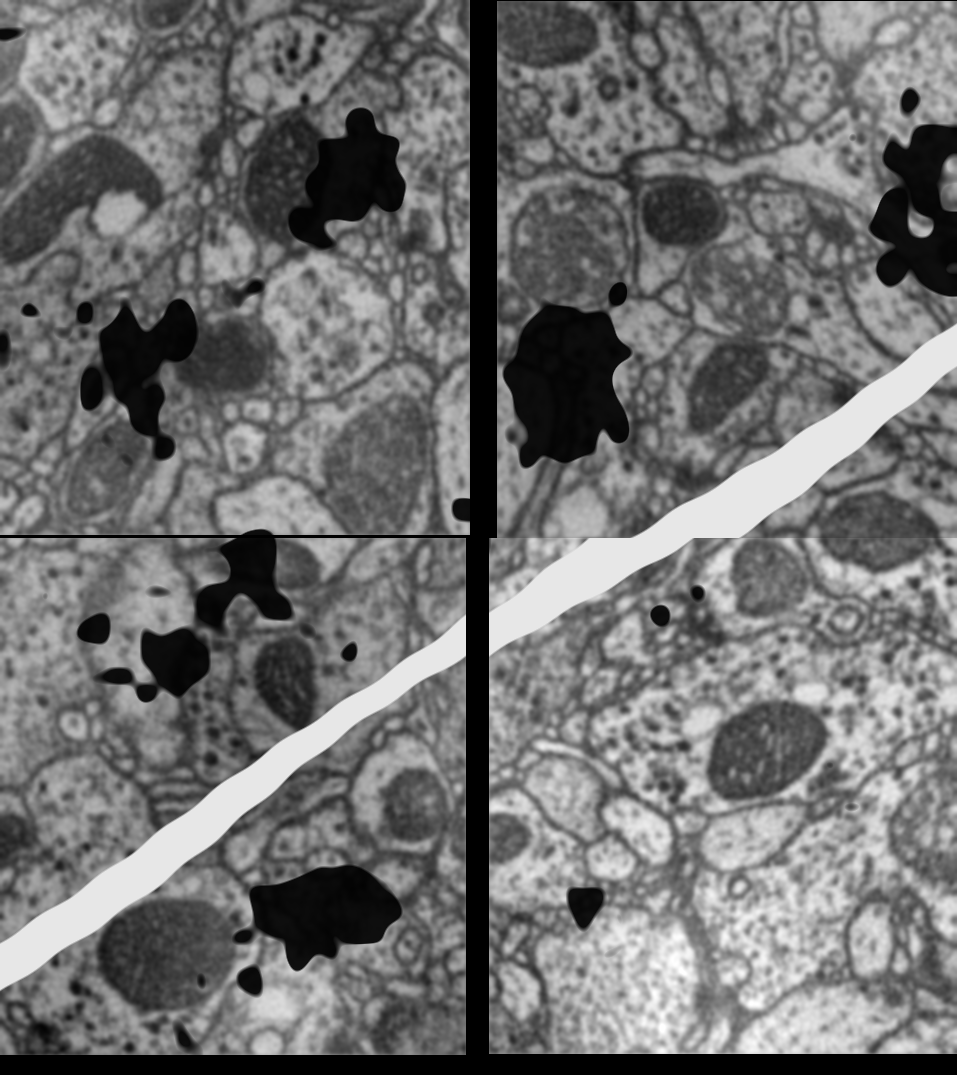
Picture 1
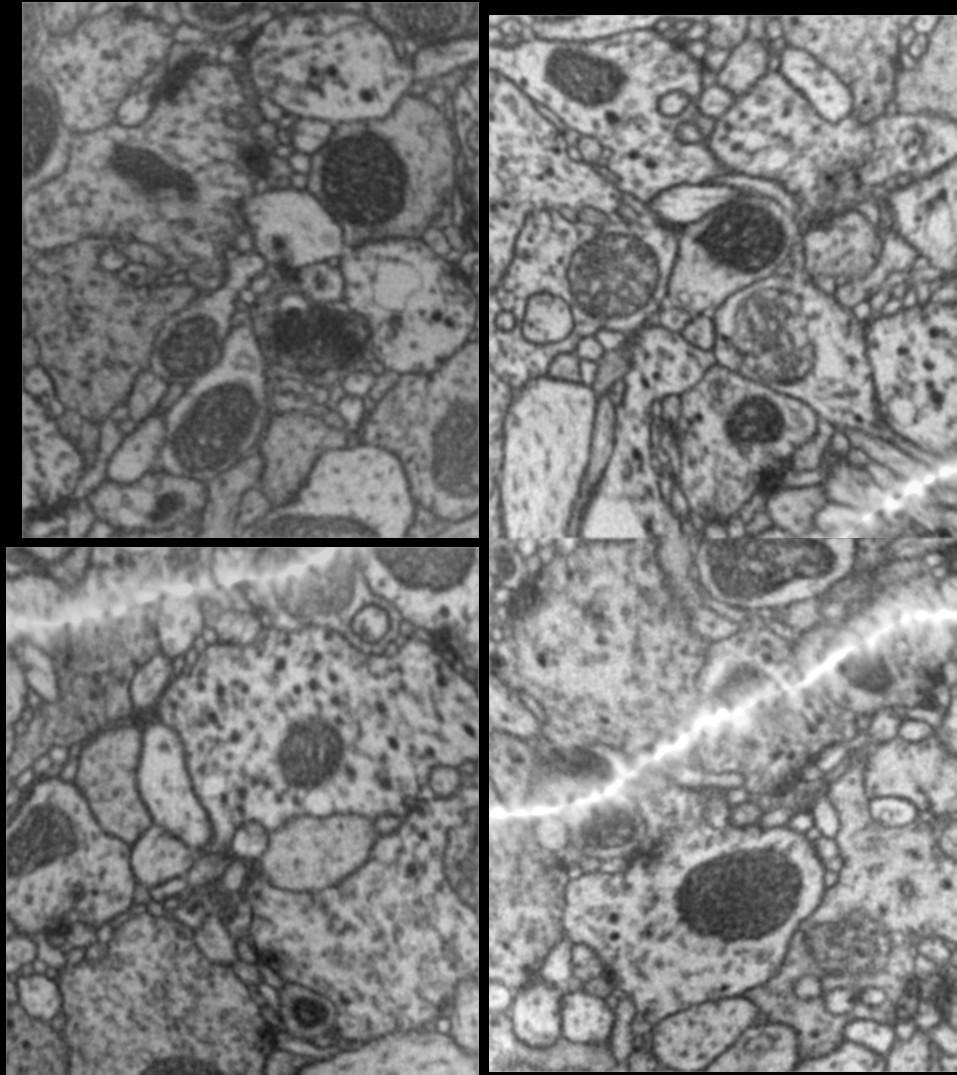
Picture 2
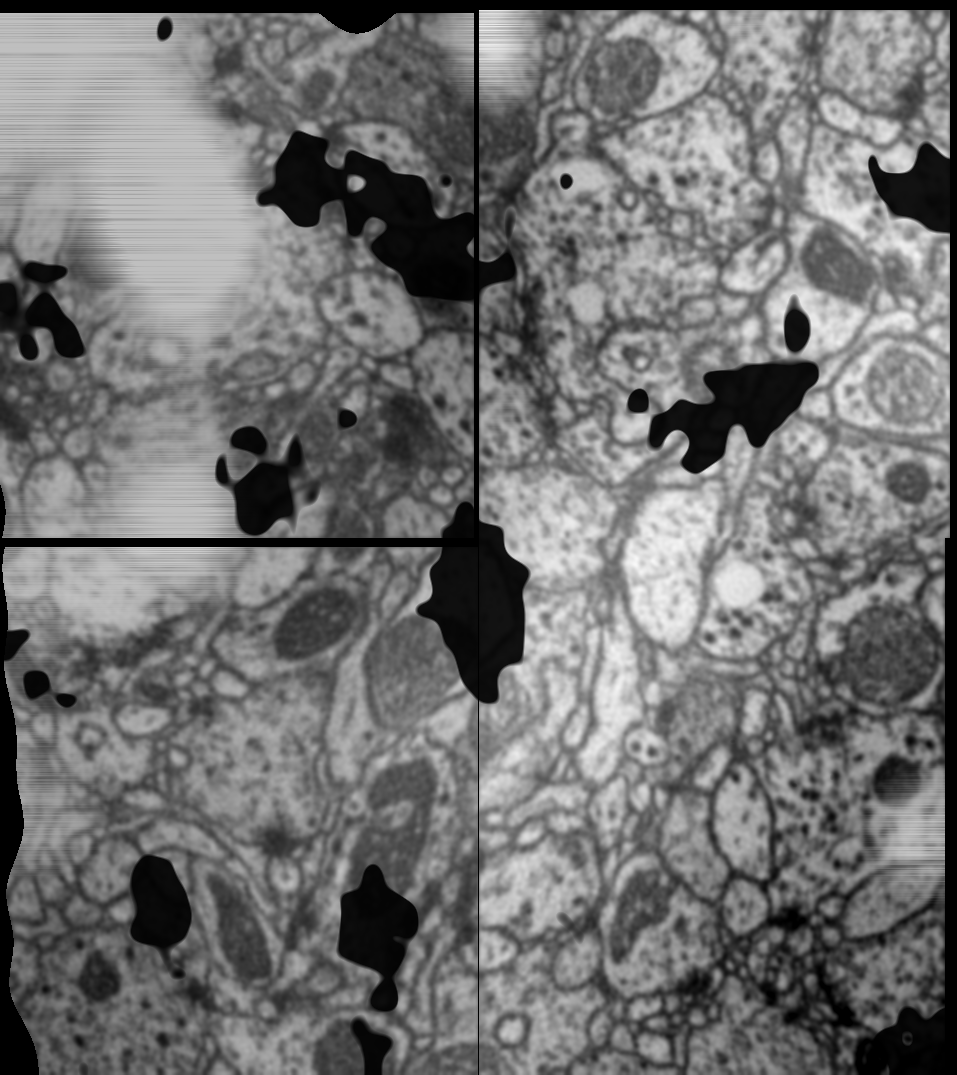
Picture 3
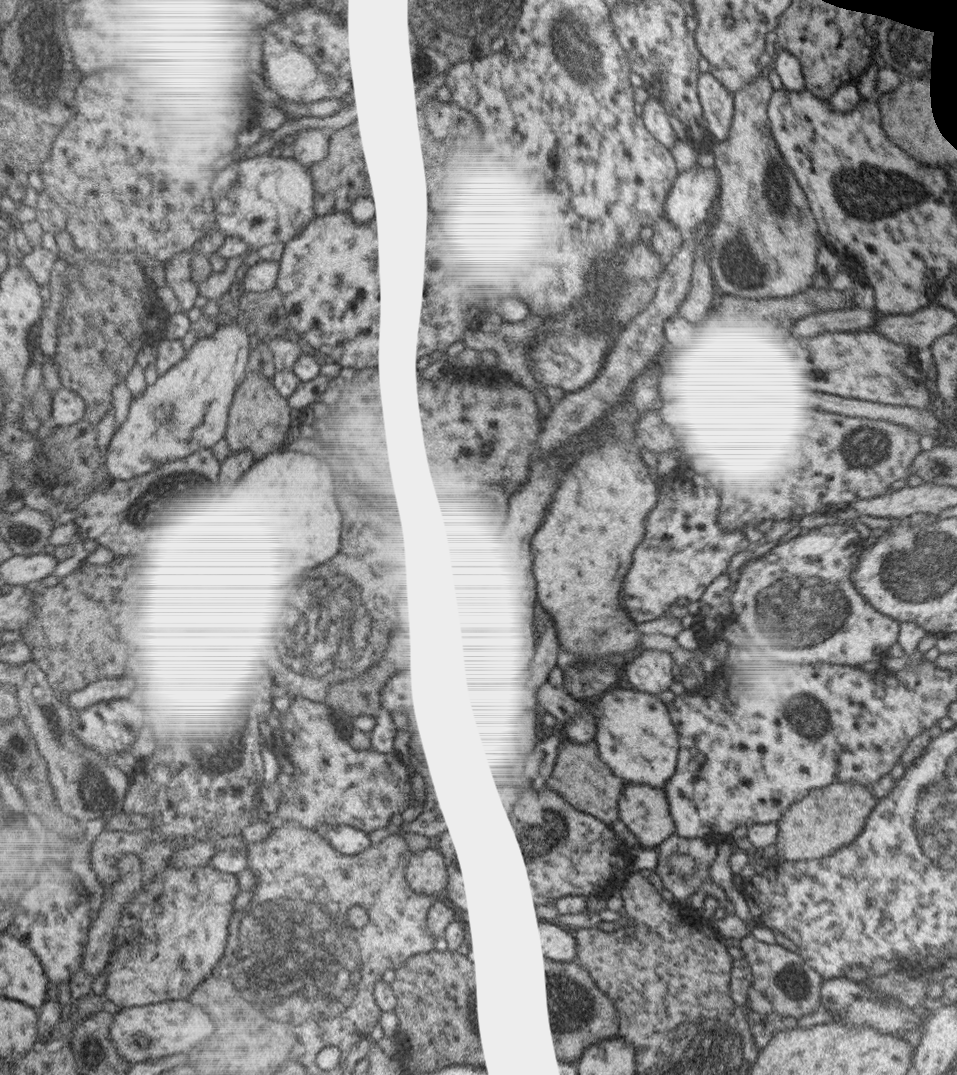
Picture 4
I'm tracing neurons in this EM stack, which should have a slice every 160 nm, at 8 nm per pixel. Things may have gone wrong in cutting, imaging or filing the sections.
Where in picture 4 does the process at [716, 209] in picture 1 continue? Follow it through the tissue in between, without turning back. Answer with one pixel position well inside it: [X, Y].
[765, 239]

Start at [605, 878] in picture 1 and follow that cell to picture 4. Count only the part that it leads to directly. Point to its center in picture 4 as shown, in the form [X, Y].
[646, 814]

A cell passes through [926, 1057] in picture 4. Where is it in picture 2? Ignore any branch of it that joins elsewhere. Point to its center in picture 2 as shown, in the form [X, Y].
[472, 1020]

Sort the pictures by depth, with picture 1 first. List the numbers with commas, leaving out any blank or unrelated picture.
1, 2, 3, 4

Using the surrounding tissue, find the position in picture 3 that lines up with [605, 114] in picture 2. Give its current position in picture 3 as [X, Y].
[691, 174]

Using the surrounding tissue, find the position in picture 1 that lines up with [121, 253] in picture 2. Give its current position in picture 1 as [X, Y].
[76, 273]

